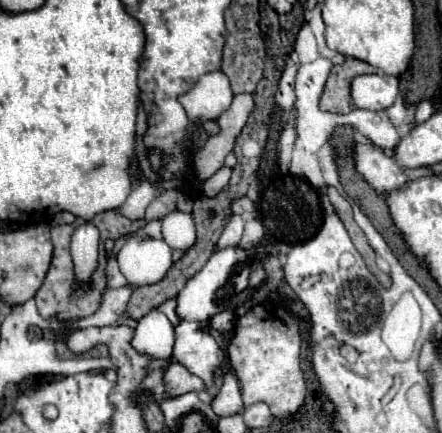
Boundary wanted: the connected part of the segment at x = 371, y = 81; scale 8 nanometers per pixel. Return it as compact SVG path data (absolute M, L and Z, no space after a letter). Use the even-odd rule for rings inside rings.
M360 75L352 81L352 101L360 109L382 111L398 97L398 79L390 75Z

